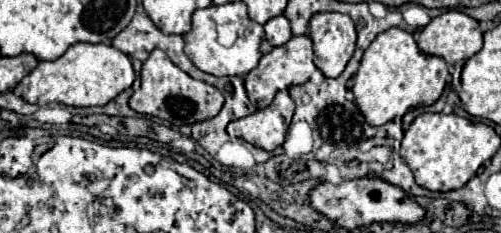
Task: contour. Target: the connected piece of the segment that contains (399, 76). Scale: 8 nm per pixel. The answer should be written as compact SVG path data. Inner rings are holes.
M401 28L381 32L365 50L361 66L353 76L353 94L359 110L371 126L381 126L401 118L407 110L435 104L449 80L449 66L439 56L429 56L419 50L413 34Z

